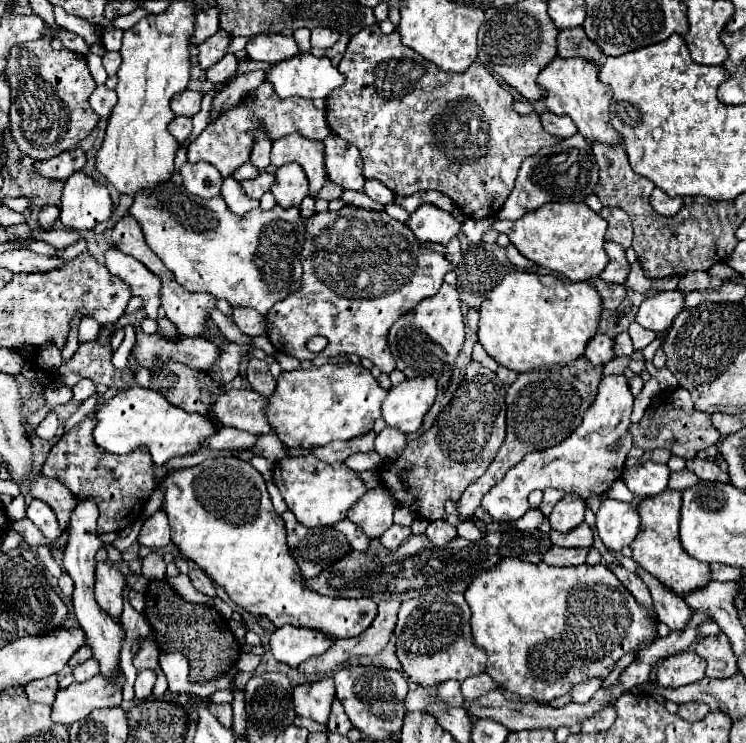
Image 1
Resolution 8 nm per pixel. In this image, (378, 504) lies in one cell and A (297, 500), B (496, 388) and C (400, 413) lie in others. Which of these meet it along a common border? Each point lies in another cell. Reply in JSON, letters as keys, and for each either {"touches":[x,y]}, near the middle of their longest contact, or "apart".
{"A":{"touches":[356,501]},"B":{"touches":[390,492]},"C":"apart"}

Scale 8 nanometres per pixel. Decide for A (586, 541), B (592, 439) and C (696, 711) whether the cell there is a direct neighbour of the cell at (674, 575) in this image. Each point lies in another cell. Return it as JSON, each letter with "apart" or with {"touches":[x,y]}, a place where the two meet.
{"A":"apart","B":"apart","C":"apart"}

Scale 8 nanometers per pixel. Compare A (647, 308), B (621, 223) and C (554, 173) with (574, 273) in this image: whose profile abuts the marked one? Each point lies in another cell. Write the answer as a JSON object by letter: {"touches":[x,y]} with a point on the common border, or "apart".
{"A":"apart","B":{"touches":[606,224]},"C":{"touches":[539,208]}}

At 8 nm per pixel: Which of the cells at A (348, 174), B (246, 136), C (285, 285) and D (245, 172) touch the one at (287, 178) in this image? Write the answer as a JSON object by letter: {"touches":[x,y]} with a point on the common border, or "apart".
{"A":"apart","B":"apart","C":{"touches":[288,207]},"D":"apart"}

